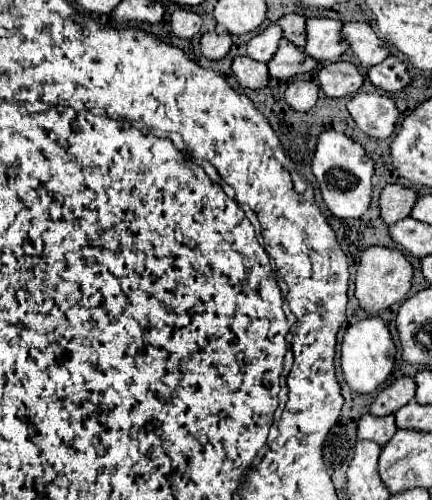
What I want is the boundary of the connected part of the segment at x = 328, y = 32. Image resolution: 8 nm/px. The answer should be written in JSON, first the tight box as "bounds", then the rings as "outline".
{"bounds":[305,17,347,63],"outline":[[[325,17],[307,19],[305,55],[313,57],[319,63],[339,59],[347,51],[347,43],[343,43],[343,37],[339,35],[341,25],[341,21]]]}

